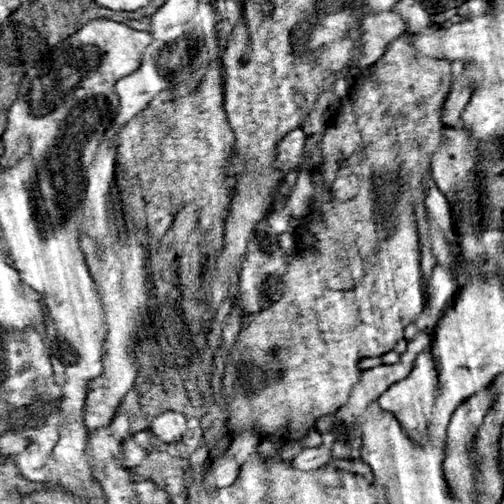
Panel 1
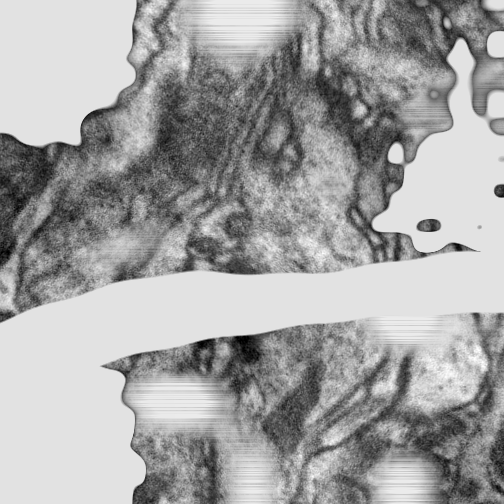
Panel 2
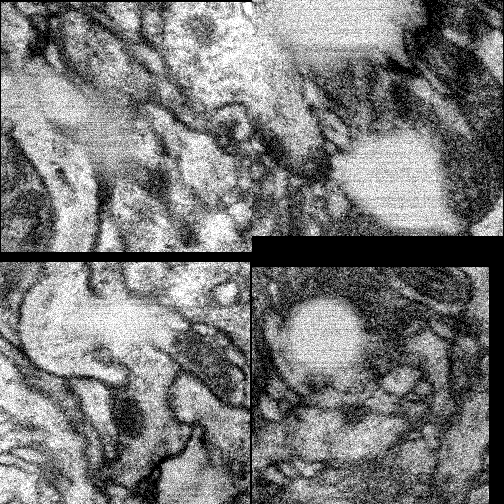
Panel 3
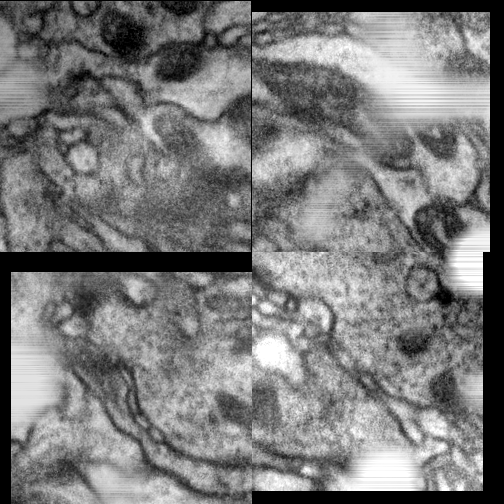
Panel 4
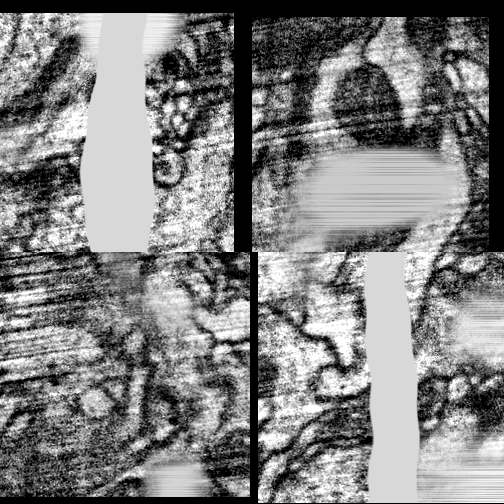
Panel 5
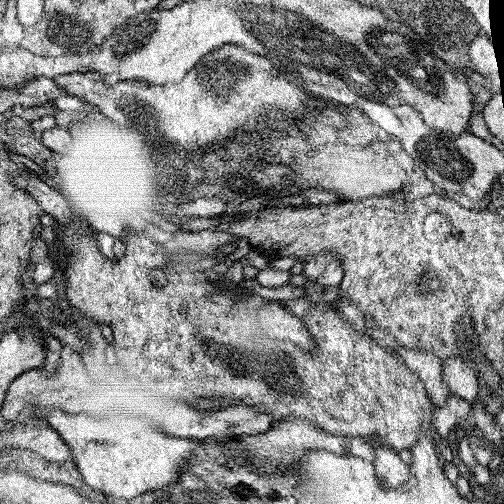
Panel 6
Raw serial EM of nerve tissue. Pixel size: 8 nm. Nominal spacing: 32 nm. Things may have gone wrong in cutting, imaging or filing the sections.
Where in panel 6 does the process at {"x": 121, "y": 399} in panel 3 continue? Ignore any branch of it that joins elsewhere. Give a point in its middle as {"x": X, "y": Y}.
{"x": 67, "y": 388}

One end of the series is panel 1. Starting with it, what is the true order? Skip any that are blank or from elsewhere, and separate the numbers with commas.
1, 2, 6, 4, 5, 3

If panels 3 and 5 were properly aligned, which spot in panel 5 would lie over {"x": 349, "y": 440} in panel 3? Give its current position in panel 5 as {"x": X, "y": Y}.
{"x": 51, "y": 347}

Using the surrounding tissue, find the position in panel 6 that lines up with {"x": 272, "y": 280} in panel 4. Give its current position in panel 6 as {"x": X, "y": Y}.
{"x": 279, "y": 249}

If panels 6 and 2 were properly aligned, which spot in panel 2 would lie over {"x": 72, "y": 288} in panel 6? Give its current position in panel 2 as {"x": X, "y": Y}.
{"x": 345, "y": 147}

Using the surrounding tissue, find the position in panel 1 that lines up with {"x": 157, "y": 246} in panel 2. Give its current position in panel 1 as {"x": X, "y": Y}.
{"x": 230, "y": 204}

